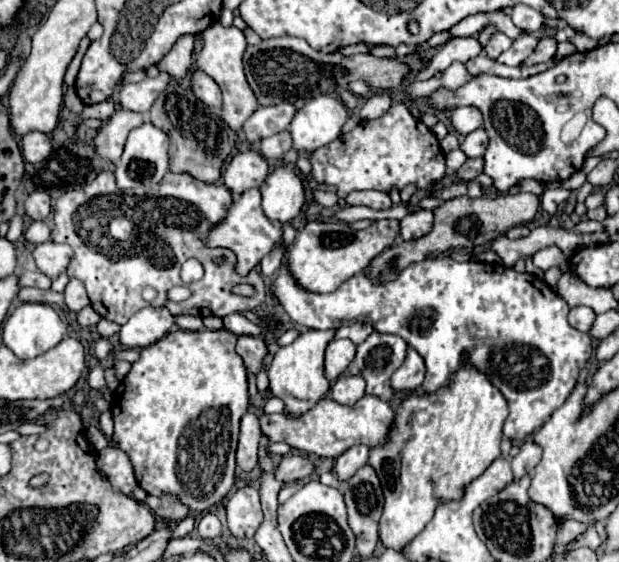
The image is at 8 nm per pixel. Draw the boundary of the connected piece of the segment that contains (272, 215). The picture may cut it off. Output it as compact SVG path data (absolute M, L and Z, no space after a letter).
M288 164L276 166L268 174L266 182L260 186L260 192L262 192L264 214L272 222L282 222L282 224L290 222L302 212L306 204L302 180Z

